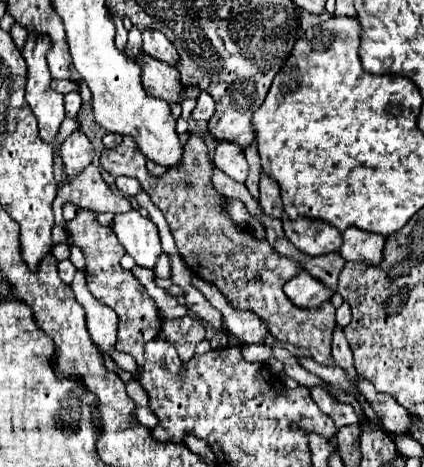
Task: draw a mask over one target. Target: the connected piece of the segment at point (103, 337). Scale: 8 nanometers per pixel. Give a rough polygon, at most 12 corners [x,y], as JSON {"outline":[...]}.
{"outline":[[72,241],[76,301],[86,311],[90,337],[118,367],[138,376],[134,357],[114,349],[118,315],[96,301],[84,281],[84,253]]}

